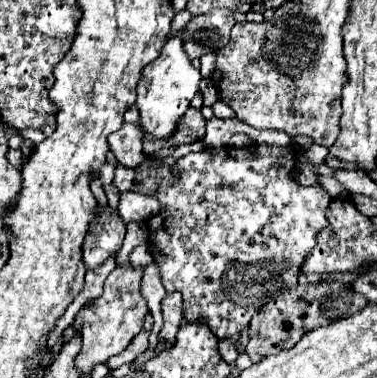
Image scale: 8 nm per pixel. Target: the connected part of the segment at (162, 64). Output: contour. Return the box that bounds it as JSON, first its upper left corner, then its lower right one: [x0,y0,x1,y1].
[137,35,201,139]

